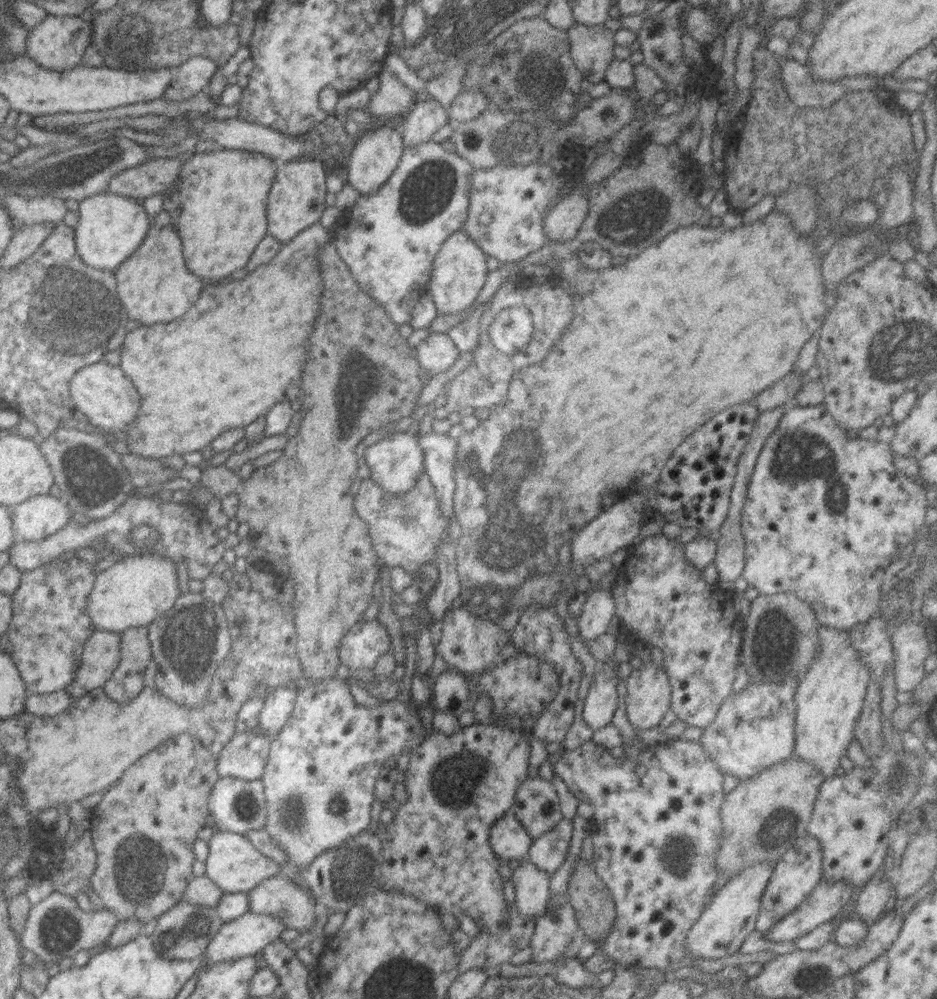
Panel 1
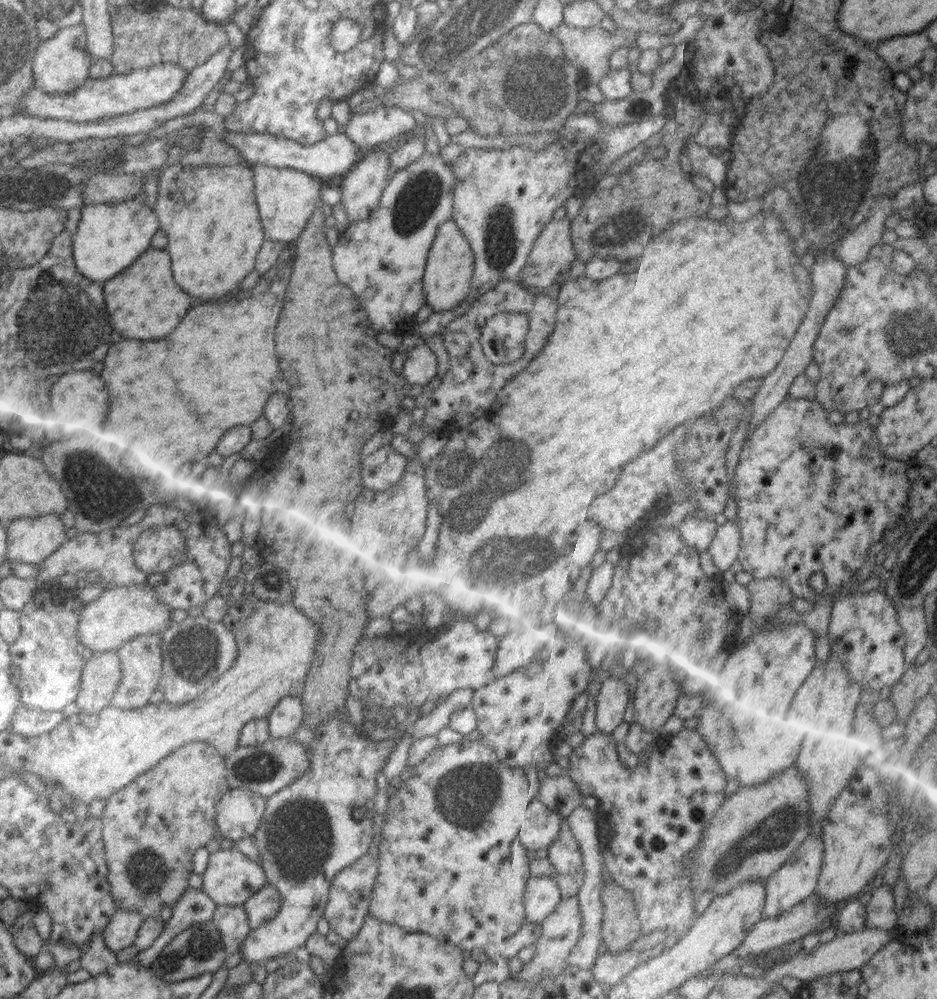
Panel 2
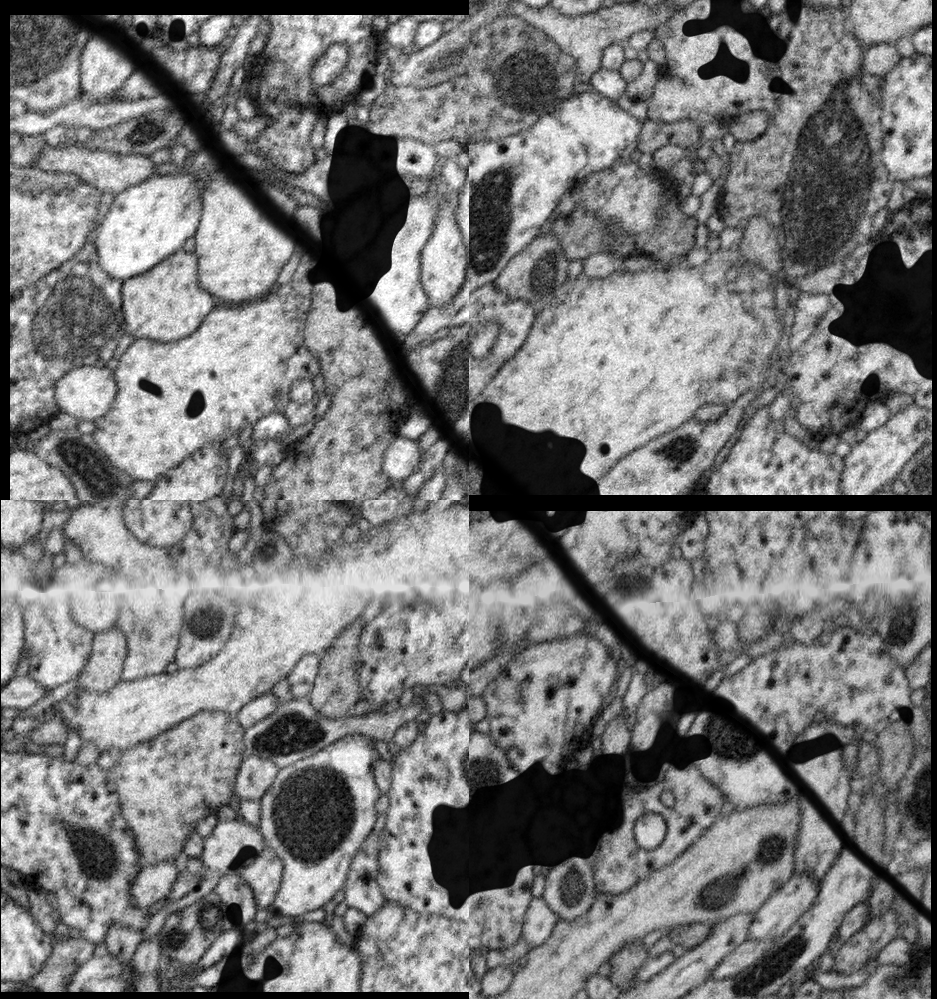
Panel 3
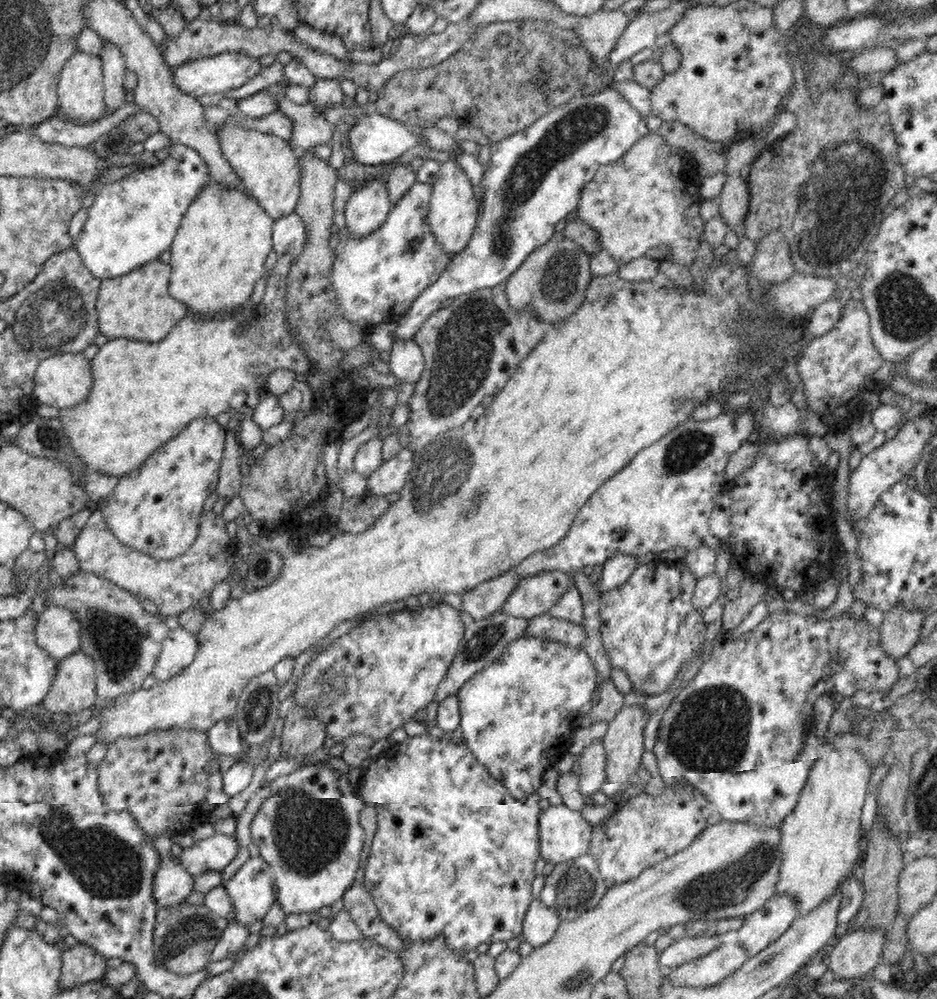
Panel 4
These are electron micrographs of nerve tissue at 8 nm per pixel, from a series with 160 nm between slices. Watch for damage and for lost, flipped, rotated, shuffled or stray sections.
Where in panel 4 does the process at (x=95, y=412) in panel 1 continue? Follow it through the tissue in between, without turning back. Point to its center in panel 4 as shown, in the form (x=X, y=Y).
(x=62, y=382)

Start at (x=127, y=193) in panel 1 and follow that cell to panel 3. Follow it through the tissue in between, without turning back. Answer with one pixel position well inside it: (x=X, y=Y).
(x=111, y=173)

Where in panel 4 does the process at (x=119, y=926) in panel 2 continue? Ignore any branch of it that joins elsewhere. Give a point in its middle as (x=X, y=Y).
(x=172, y=885)

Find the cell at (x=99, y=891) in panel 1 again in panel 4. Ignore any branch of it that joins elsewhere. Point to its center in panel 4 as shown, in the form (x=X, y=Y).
(x=149, y=784)

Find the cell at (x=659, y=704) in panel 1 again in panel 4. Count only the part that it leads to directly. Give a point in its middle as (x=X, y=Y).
(x=624, y=743)

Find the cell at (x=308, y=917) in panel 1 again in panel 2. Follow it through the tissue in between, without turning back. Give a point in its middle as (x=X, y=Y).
(x=264, y=905)

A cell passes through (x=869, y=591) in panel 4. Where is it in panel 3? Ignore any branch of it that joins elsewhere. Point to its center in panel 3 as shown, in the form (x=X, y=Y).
(x=894, y=548)

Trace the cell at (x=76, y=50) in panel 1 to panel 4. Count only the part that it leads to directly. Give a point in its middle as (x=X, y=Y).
(x=82, y=99)

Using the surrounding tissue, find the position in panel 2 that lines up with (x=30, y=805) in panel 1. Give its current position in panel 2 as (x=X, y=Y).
(x=35, y=821)

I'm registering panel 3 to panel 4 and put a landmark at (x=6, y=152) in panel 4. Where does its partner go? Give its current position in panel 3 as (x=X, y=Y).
(x=31, y=152)

